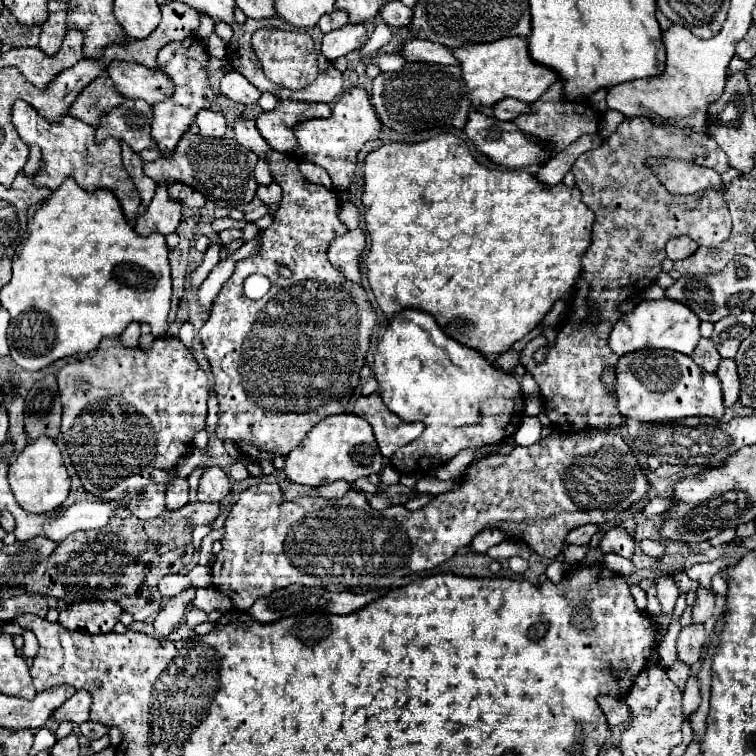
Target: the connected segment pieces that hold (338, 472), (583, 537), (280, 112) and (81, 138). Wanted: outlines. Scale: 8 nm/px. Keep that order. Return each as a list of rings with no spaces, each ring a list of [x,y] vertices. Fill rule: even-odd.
[[[354,413],[328,415],[312,427],[308,437],[286,455],[286,477],[294,483],[304,483],[320,487],[336,479],[356,481],[358,477],[368,477],[370,473],[380,473],[384,467],[384,457],[374,439],[368,421]]]
[[[584,525],[584,527],[578,527],[578,529],[572,529],[568,535],[566,535],[566,543],[574,543],[574,545],[588,545],[590,543],[590,537],[598,531],[596,525]]]
[[[278,101],[272,111],[264,111],[256,119],[256,127],[266,143],[280,153],[290,153],[296,149],[296,139],[292,127],[306,119],[330,117],[328,103],[302,103],[302,101]]]
[[[18,99],[12,107],[12,123],[16,125],[16,131],[26,145],[38,145],[42,149],[42,167],[34,175],[36,187],[48,187],[50,191],[54,191],[66,177],[74,177],[76,183],[86,191],[94,191],[100,187],[114,191],[114,195],[118,197],[118,201],[124,209],[124,215],[128,219],[138,215],[140,193],[124,169],[122,147],[116,139],[108,137],[102,143],[94,143],[94,127],[92,125],[78,121],[72,115],[64,115],[60,121],[50,123],[32,105],[28,105],[22,99]]]

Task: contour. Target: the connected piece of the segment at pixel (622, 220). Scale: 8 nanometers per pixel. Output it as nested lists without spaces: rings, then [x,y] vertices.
[[[632,117],[624,119],[618,129],[598,147],[588,153],[584,153],[572,167],[572,173],[576,177],[576,187],[582,191],[582,201],[594,211],[594,239],[590,249],[582,257],[582,273],[576,281],[576,291],[570,301],[570,309],[566,315],[566,321],[558,329],[556,343],[550,349],[544,363],[534,363],[532,353],[546,343],[544,335],[534,337],[524,351],[520,353],[520,365],[524,365],[534,381],[542,389],[544,407],[550,417],[550,423],[556,431],[564,433],[578,433],[578,431],[590,431],[590,429],[620,429],[626,421],[624,415],[620,415],[616,407],[616,395],[610,393],[602,381],[604,369],[614,369],[618,363],[618,357],[608,349],[608,333],[612,325],[620,319],[622,311],[620,305],[636,295],[646,291],[650,285],[654,285],[656,277],[660,275],[660,263],[664,261],[664,245],[678,235],[690,235],[698,245],[704,247],[718,247],[730,237],[732,221],[726,207],[724,197],[720,191],[702,191],[700,195],[672,195],[652,173],[652,167],[648,165],[650,157],[670,157],[670,159],[686,159],[694,161],[702,167],[712,167],[716,173],[726,173],[730,169],[726,153],[718,147],[718,143],[708,137],[706,133],[692,131],[688,127],[676,127],[670,123],[654,123],[648,117]]]

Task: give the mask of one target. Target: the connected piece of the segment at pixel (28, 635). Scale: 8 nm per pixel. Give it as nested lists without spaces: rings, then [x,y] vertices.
[[[24,629],[22,639],[24,639],[24,647],[22,647],[24,657],[34,657],[34,655],[38,653],[38,641],[36,641],[36,635],[34,635],[30,629]]]

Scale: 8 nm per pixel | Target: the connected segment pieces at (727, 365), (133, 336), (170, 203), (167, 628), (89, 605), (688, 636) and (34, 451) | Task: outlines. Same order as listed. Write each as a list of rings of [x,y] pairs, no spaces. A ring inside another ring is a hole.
[[[722,359],[716,375],[722,381],[722,393],[724,393],[724,405],[732,407],[740,397],[740,379],[736,371],[734,359]]]
[[[130,323],[120,335],[120,343],[124,343],[124,347],[138,347],[138,339],[140,339],[140,323]]]
[[[160,181],[156,185],[156,193],[150,201],[150,205],[146,207],[146,211],[142,215],[136,217],[136,223],[134,223],[134,229],[136,233],[140,235],[150,235],[152,231],[158,231],[162,235],[168,235],[172,231],[176,231],[178,223],[180,223],[180,201],[178,199],[172,199],[168,195],[168,189],[166,189],[166,181]]]
[[[188,589],[188,591],[180,593],[180,595],[168,599],[168,603],[160,609],[160,613],[156,615],[156,621],[154,621],[154,629],[158,631],[160,637],[170,635],[178,627],[178,623],[186,615],[186,607],[188,607],[188,603],[192,599],[194,599],[194,589]]]
[[[78,601],[60,611],[60,625],[90,635],[110,633],[122,613],[116,601]]]
[[[690,623],[686,627],[682,627],[680,637],[676,641],[678,645],[678,657],[688,663],[694,665],[700,659],[700,649],[706,643],[706,631],[704,631],[704,623]]]
[[[38,437],[10,461],[8,481],[18,505],[28,513],[48,513],[64,503],[70,491],[70,475],[62,461],[58,445],[50,437]]]

